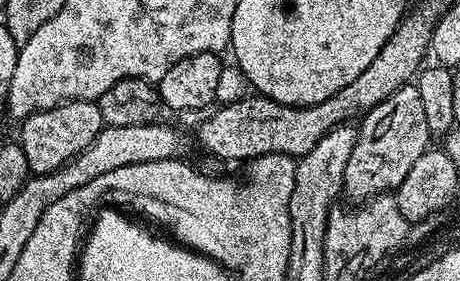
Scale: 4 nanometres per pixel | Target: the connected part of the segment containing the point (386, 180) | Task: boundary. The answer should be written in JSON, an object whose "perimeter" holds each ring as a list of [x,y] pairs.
{"perimeter":[[[415,85],[390,93],[386,101],[359,120],[356,144],[350,152],[350,161],[346,161],[343,194],[356,199],[352,201],[372,201],[377,198],[375,195],[395,192],[396,187],[406,181],[406,173],[410,173],[414,161],[429,150],[428,139],[426,112]]]}

